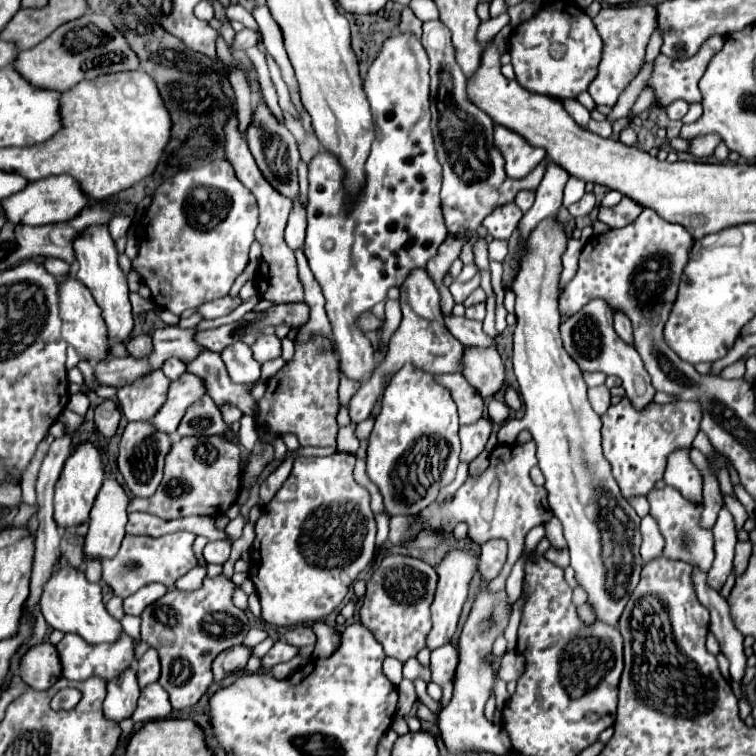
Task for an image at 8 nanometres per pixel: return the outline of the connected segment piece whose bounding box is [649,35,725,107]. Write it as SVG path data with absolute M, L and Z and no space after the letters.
M715 35L701 45L695 57L689 57L685 61L673 61L669 57L659 55L655 59L655 69L649 81L657 105L667 107L675 99L685 99L687 103L701 101L697 83L705 73L711 57L723 47L723 43L725 37Z

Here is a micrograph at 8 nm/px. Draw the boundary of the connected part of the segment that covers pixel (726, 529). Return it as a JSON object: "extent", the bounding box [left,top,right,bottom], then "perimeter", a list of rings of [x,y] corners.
{"extent":[707,509,737,591],"perimeter":[[[721,509],[717,523],[713,527],[713,535],[715,535],[715,561],[713,567],[707,571],[707,581],[711,581],[711,587],[719,591],[733,569],[733,551],[737,543],[733,515],[727,509]]]}

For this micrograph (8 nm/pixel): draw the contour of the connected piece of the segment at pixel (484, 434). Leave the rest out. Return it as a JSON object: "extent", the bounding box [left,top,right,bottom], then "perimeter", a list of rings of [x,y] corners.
{"extent":[459,417,491,463],"perimeter":[[[481,417],[477,423],[473,425],[465,425],[459,429],[459,437],[461,437],[461,453],[459,459],[463,463],[471,463],[487,445],[491,435],[491,421]]]}

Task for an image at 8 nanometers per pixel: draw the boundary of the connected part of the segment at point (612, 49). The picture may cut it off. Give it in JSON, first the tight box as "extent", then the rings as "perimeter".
{"extent":[589,5,655,107],"perimeter":[[[629,5],[629,7],[607,7],[593,19],[603,39],[603,59],[599,63],[599,75],[589,85],[589,95],[597,105],[613,107],[621,91],[637,77],[643,67],[645,49],[651,33],[655,31],[655,7],[651,5]]]}

